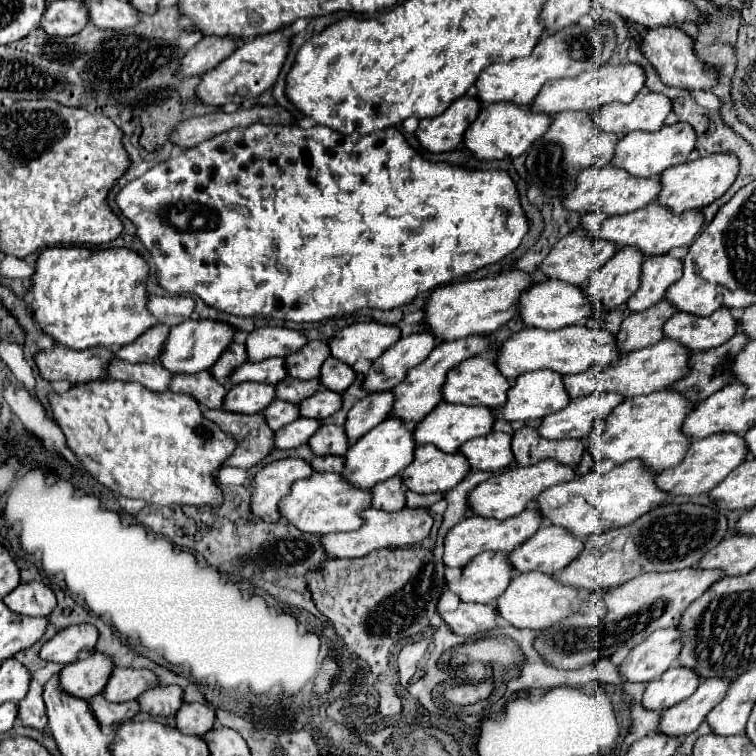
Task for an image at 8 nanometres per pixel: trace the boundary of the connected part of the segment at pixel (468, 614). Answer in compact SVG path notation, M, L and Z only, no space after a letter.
M459 604L453 612L441 614L453 634L475 636L497 626L495 608L491 604Z

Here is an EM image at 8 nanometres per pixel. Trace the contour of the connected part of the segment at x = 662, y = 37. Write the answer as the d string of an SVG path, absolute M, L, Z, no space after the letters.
M659 26L659 28L649 28L645 32L639 32L639 52L649 60L649 64L655 68L657 76L661 78L663 84L667 86L677 86L683 90L699 88L707 90L717 84L717 72L701 64L691 48L691 38L675 26Z

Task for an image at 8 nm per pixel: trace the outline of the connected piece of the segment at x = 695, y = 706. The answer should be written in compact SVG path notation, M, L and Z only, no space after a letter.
M709 678L699 684L699 688L679 706L663 710L657 730L665 736L687 736L699 728L705 720L705 714L721 702L727 692L729 682L725 678Z

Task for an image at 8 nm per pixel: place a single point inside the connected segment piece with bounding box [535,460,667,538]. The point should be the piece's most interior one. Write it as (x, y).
(592, 504)

